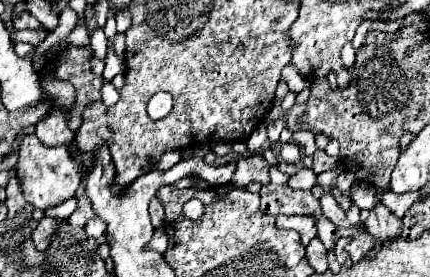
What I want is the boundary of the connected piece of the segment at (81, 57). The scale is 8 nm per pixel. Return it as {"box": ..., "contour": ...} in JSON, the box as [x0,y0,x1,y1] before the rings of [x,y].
{"box":[54,45,102,132],"contour":[[[70,45],[64,53],[54,57],[54,73],[60,79],[68,79],[75,87],[76,99],[68,114],[68,127],[76,132],[82,123],[82,111],[88,103],[100,99],[102,77],[92,73],[88,63],[88,49]]]}

